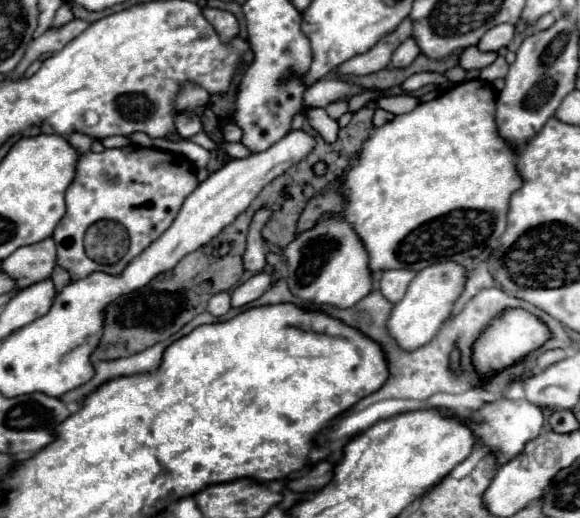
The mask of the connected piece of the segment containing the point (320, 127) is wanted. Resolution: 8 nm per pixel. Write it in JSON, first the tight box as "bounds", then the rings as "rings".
{"bounds":[306,108,340,144],"rings":[[[310,108],[310,110],[306,112],[306,120],[308,120],[310,126],[322,136],[324,142],[332,144],[332,142],[338,140],[338,130],[340,130],[338,120],[332,120],[332,118],[326,114],[324,108]]]}

